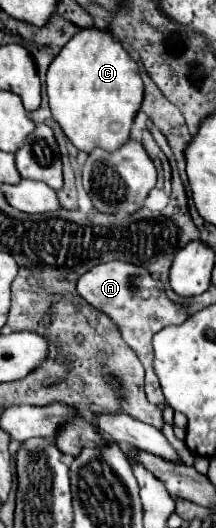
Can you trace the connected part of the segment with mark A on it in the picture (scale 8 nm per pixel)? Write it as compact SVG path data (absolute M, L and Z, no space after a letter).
M124 261L100 263L92 271L84 273L78 281L78 291L92 307L100 309L102 313L108 313L114 319L114 323L120 327L124 341L134 349L134 353L138 355L138 359L142 361L142 365L146 369L144 391L146 391L148 401L154 405L162 405L164 395L160 391L160 383L156 379L156 373L152 371L152 337L168 325L184 323L186 309L180 305L174 305L166 297L162 283L158 279L154 279L152 275L148 275L148 271L144 271L138 265L124 263Z

